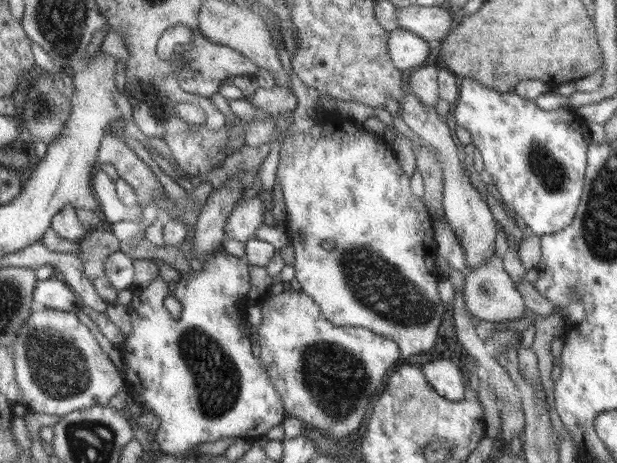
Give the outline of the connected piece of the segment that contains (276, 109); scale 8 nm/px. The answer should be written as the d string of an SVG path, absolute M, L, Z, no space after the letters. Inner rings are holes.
M274 86L272 88L260 87L253 94L245 97L245 99L249 100L253 106L266 111L272 118L293 112L298 103L294 91L283 86Z

